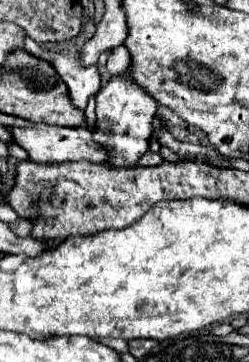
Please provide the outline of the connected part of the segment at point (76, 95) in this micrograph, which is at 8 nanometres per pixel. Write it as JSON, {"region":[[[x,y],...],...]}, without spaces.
{"region":[[[26,38],[26,50],[30,54],[36,54],[36,56],[48,60],[56,68],[56,72],[68,86],[72,104],[78,106],[80,110],[84,110],[88,104],[88,98],[100,90],[98,64],[82,66],[82,52],[58,54],[54,50],[42,48],[42,44],[40,42],[36,44],[32,38]]]}

